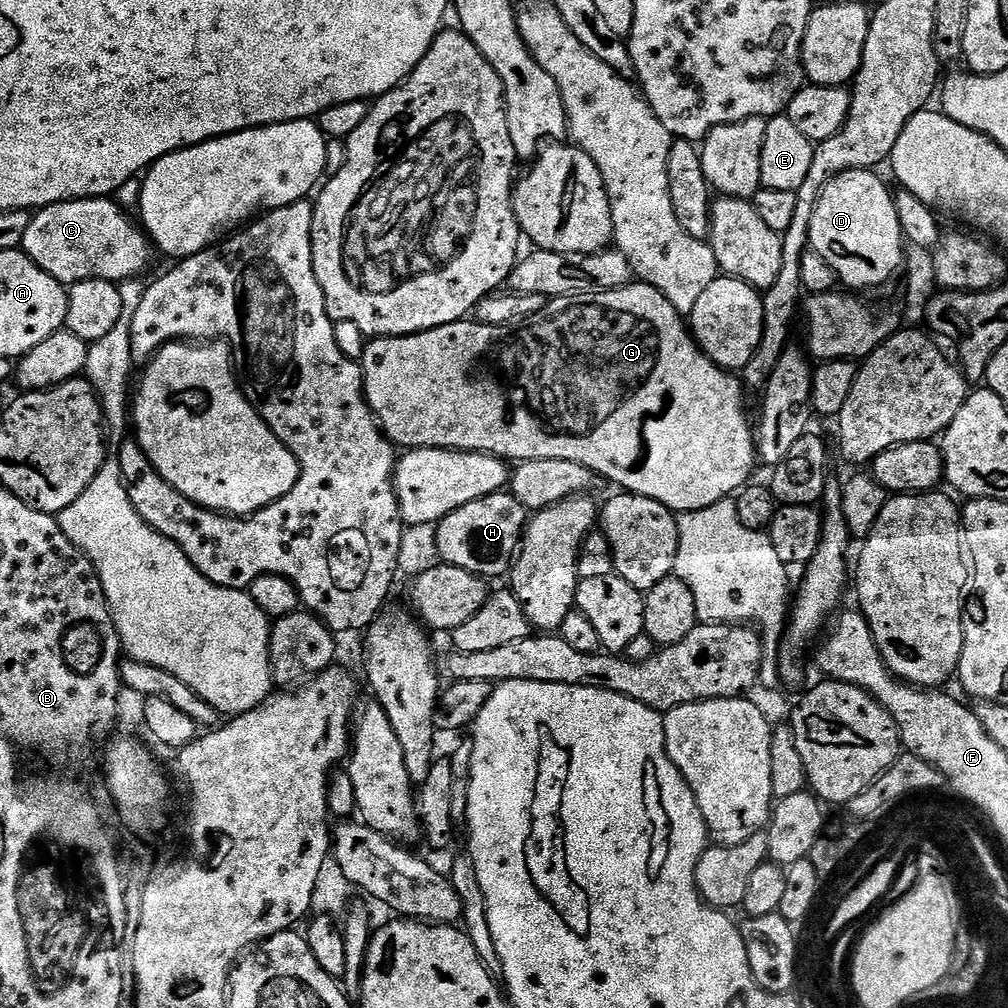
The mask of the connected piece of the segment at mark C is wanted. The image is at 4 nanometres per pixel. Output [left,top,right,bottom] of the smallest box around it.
[22,198,153,286]

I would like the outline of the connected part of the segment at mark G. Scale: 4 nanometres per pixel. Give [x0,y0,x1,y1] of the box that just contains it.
[362,282,758,514]

